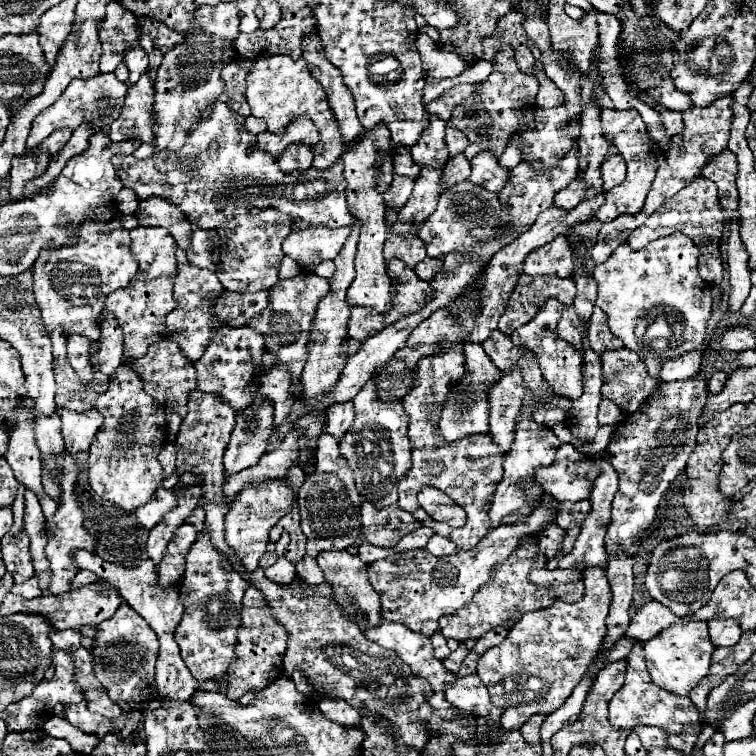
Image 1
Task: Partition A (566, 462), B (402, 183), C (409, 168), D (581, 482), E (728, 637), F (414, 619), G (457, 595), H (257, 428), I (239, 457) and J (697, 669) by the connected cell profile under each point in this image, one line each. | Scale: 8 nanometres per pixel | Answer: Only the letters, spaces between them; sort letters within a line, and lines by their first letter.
A D
B
C
E
F G
H I
J

